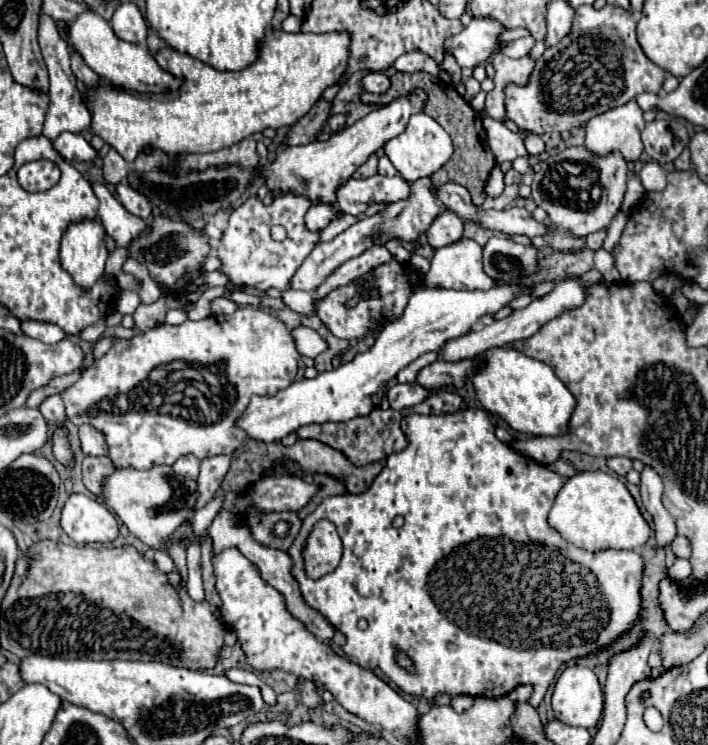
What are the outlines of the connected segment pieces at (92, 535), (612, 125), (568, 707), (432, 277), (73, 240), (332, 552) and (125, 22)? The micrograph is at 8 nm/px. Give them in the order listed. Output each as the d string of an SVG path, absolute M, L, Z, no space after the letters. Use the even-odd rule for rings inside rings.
M71 494L63 512L61 528L77 544L113 542L119 536L117 518L95 498Z
M631 100L619 108L611 108L591 118L587 124L585 146L599 156L619 150L627 162L637 160L643 152L643 126L643 110L635 100Z
M567 666L553 688L555 718L581 728L595 728L603 714L603 688L587 666Z
M461 238L455 244L435 248L431 270L425 274L429 288L453 290L489 290L495 280L483 272L481 246L471 238Z
M83 220L71 224L61 240L61 266L71 274L75 286L91 290L91 286L101 278L107 248L105 248L105 228L97 220Z
M319 520L307 538L305 568L311 578L321 578L337 568L341 560L341 538L329 520Z
M121 4L113 14L111 28L113 28L115 36L119 36L121 40L145 46L147 24L135 4Z

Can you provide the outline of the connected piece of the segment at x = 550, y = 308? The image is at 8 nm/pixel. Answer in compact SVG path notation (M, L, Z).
M561 280L549 294L545 294L543 298L531 302L527 308L515 310L511 316L507 316L507 318L499 320L499 322L493 322L491 326L483 326L479 330L467 332L465 336L459 336L455 340L447 340L447 344L441 350L441 360L459 362L459 360L465 360L465 358L475 358L475 356L479 356L485 350L499 348L499 346L509 346L509 344L513 344L517 340L525 340L525 338L533 336L545 322L549 322L555 316L559 316L563 310L581 306L583 300L585 300L585 288L581 286L579 280Z

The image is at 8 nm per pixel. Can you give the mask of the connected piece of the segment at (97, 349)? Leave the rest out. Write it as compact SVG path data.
M99 338L97 342L93 342L93 356L95 358L105 356L113 344L115 344L115 338Z

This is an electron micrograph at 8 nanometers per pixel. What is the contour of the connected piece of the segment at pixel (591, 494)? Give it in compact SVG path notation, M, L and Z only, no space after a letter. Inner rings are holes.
M601 470L579 472L571 478L565 478L563 488L555 496L547 522L567 542L589 552L599 552L607 548L641 548L651 534L649 524L643 520L625 484L615 474L607 474Z

